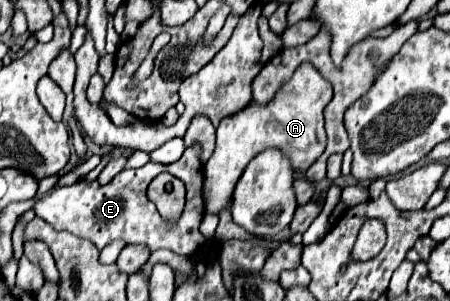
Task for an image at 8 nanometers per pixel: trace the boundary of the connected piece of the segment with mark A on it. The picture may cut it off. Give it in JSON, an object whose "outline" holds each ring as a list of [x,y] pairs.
{"outline":[[[305,62],[297,68],[293,78],[277,92],[277,96],[269,104],[251,104],[241,112],[227,116],[217,126],[217,146],[211,158],[203,166],[203,196],[205,196],[205,212],[219,214],[229,208],[229,200],[233,200],[233,188],[241,178],[241,172],[263,150],[277,148],[283,152],[293,170],[297,174],[305,174],[305,170],[323,154],[325,150],[325,128],[323,128],[323,108],[333,98],[331,84],[321,78],[321,74],[313,68],[313,64]]]}

